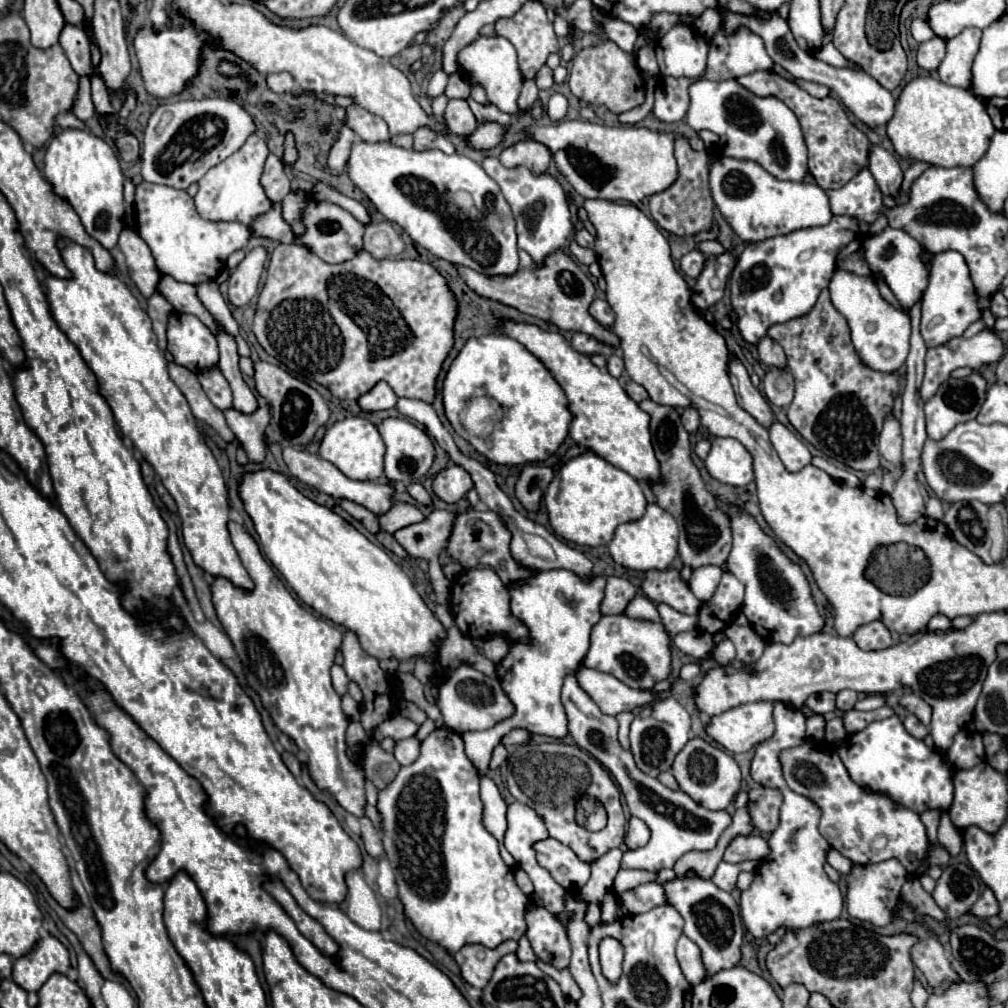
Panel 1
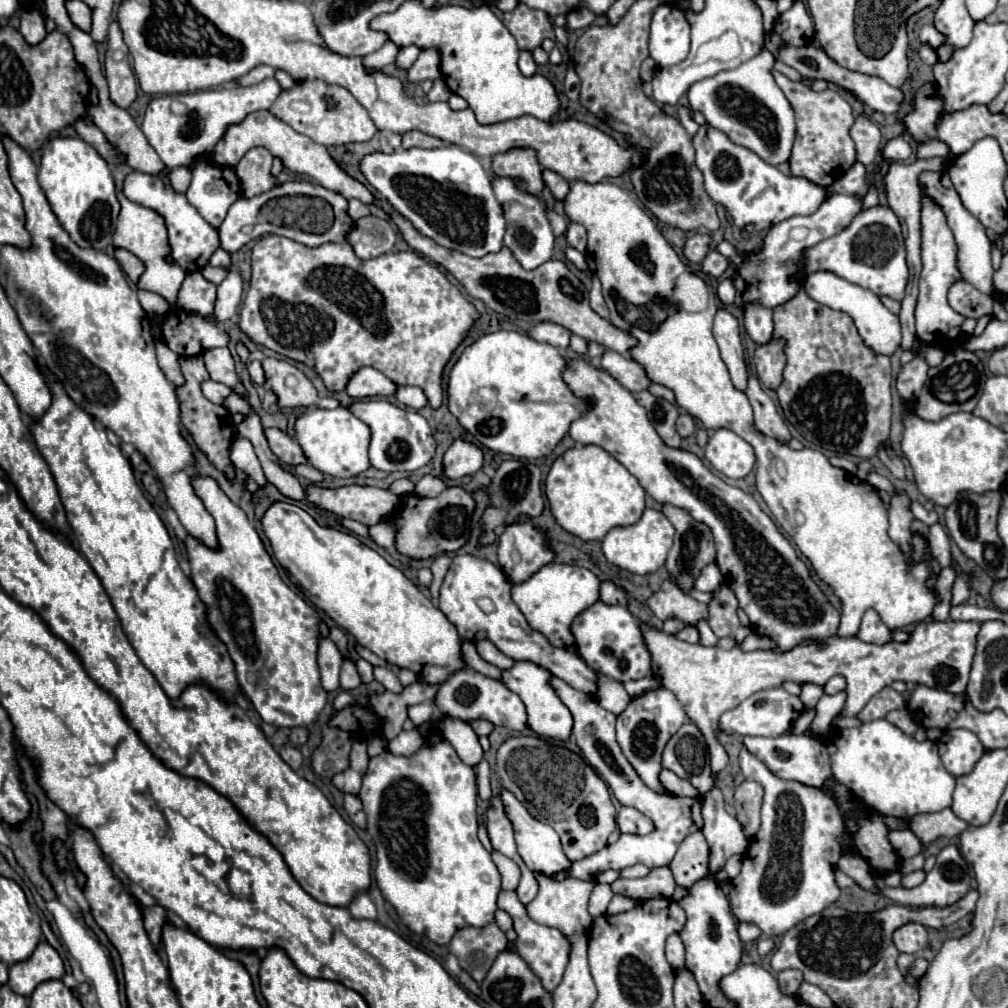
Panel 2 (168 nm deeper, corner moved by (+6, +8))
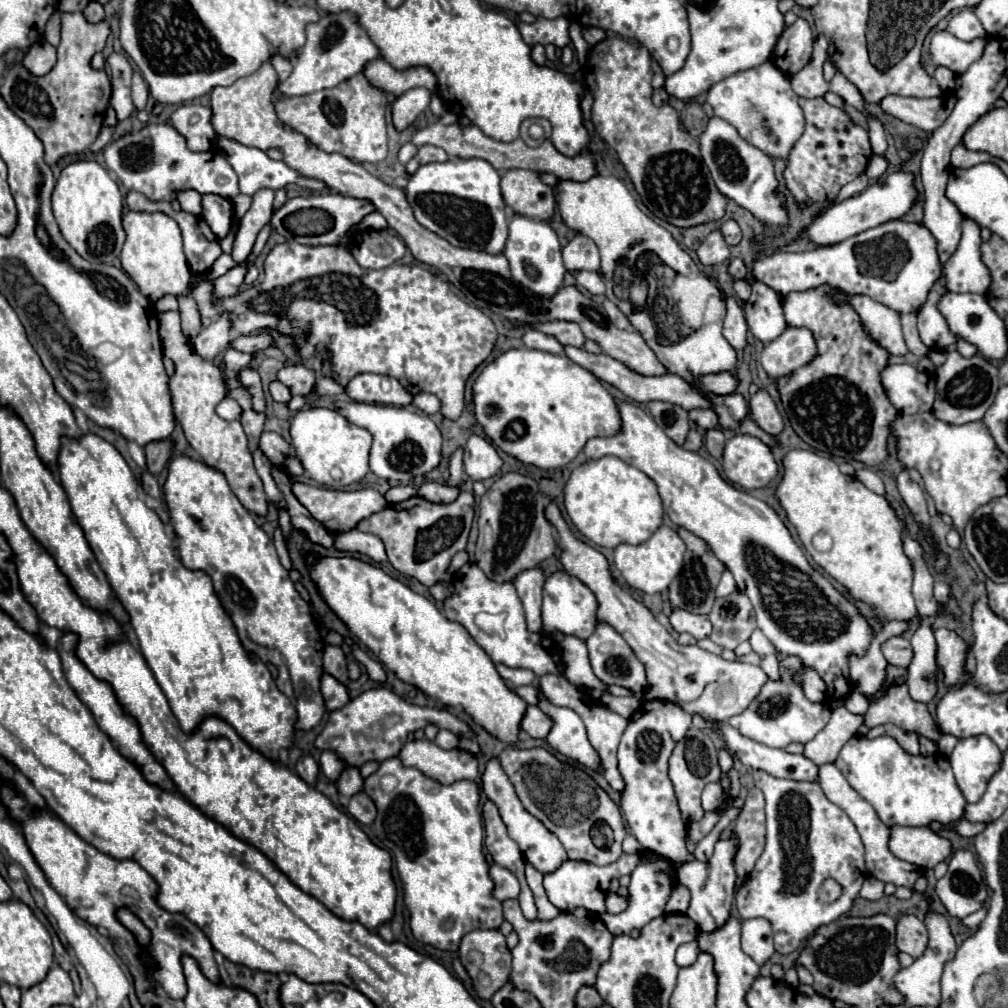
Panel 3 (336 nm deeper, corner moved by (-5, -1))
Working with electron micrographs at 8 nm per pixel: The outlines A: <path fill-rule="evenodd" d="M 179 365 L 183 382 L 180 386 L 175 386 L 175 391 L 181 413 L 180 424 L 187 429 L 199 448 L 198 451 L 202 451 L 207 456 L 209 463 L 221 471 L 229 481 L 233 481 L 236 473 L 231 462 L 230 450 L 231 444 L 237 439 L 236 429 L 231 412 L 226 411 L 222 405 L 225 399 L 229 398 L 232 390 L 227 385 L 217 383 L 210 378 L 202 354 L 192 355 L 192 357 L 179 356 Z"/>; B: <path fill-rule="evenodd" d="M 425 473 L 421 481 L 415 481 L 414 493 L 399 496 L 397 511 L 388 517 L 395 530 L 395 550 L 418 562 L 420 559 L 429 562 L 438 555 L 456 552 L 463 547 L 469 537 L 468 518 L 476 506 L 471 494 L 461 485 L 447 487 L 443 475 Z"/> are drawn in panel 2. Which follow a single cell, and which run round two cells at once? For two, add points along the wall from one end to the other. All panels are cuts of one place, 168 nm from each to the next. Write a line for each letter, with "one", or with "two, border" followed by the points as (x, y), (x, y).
A: two, border (210, 378), (201, 385), (202, 394), (211, 402), (221, 404)
B: two, border (446, 487), (435, 496), (420, 496), (414, 492)

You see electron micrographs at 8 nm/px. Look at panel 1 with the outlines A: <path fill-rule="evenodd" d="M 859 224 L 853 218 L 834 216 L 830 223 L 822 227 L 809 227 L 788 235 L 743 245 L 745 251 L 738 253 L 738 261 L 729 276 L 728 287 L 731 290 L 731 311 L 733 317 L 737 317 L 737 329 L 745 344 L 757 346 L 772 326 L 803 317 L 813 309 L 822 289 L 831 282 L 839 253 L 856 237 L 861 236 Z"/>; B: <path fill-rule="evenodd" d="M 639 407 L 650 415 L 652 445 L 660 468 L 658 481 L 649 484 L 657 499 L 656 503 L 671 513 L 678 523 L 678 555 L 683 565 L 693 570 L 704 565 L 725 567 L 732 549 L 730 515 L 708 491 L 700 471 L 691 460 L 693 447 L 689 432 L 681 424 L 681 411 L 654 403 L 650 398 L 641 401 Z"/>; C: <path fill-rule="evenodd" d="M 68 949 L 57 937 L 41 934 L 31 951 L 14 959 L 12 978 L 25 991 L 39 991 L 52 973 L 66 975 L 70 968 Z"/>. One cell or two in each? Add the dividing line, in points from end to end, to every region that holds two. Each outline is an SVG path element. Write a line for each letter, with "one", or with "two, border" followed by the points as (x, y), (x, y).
A: one
B: one
C: one

